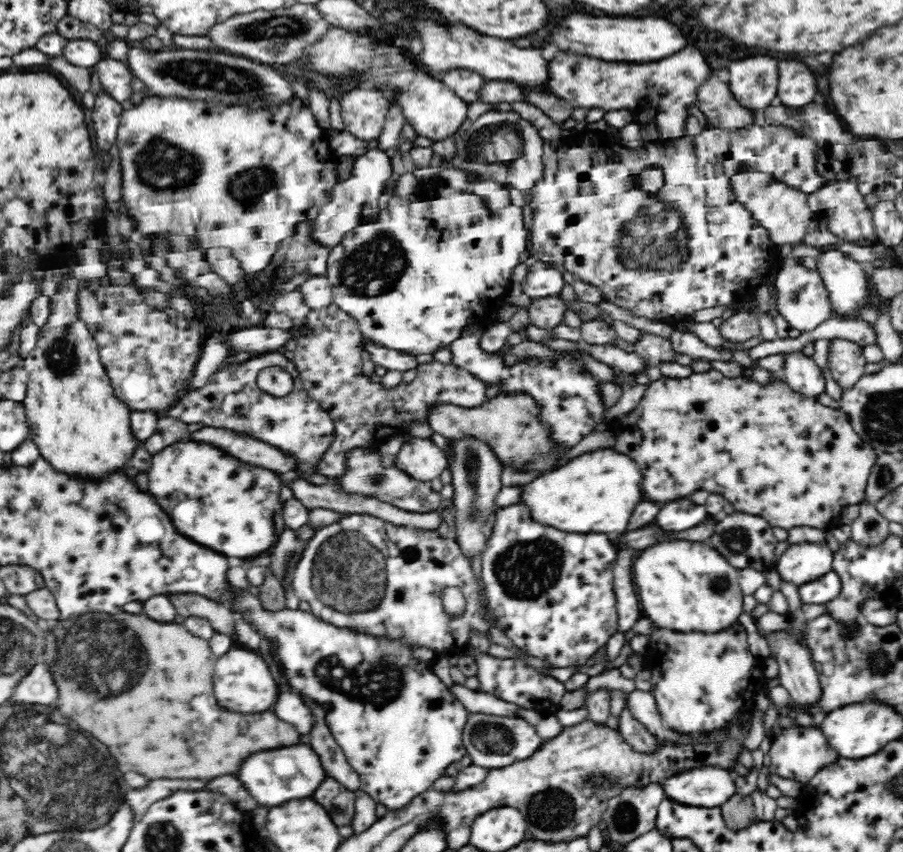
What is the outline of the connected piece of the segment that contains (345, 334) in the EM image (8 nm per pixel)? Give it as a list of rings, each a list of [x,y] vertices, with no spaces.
[[[338,305],[311,310],[307,314],[305,322],[312,332],[306,336],[296,338],[296,349],[294,351],[293,363],[299,372],[304,390],[308,396],[320,403],[333,418],[334,440],[329,444],[326,452],[317,464],[317,472],[328,476],[328,478],[338,478],[346,470],[346,452],[354,446],[367,446],[368,448],[379,448],[385,440],[403,435],[410,422],[421,420],[424,422],[428,416],[428,410],[438,404],[447,402],[464,408],[476,408],[484,403],[484,394],[487,387],[477,380],[469,370],[456,366],[453,362],[449,364],[433,361],[420,363],[417,366],[416,378],[410,384],[402,383],[398,388],[385,389],[376,382],[371,382],[370,378],[363,373],[362,352],[364,351],[365,339],[359,326],[347,312],[338,308]]]

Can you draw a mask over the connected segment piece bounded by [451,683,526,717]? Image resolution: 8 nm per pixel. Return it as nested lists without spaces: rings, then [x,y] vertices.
[[[453,684],[451,691],[462,704],[467,708],[468,712],[485,713],[490,715],[500,715],[504,717],[522,716],[523,706],[506,702],[500,698],[496,698],[493,694],[478,691],[472,691],[467,687]]]

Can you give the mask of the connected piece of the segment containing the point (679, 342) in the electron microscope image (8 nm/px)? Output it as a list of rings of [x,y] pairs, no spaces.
[[[674,328],[673,333],[671,334],[671,343],[675,352],[687,354],[692,359],[704,358],[704,360],[711,361],[732,359],[730,346],[725,350],[719,351],[702,342],[700,337],[697,337],[691,332],[680,331],[677,328]]]

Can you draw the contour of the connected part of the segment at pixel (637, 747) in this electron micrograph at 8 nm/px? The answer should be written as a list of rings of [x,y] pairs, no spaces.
[[[624,709],[620,720],[620,733],[632,751],[653,753],[659,749],[659,741],[638,720],[635,720],[628,709]]]

